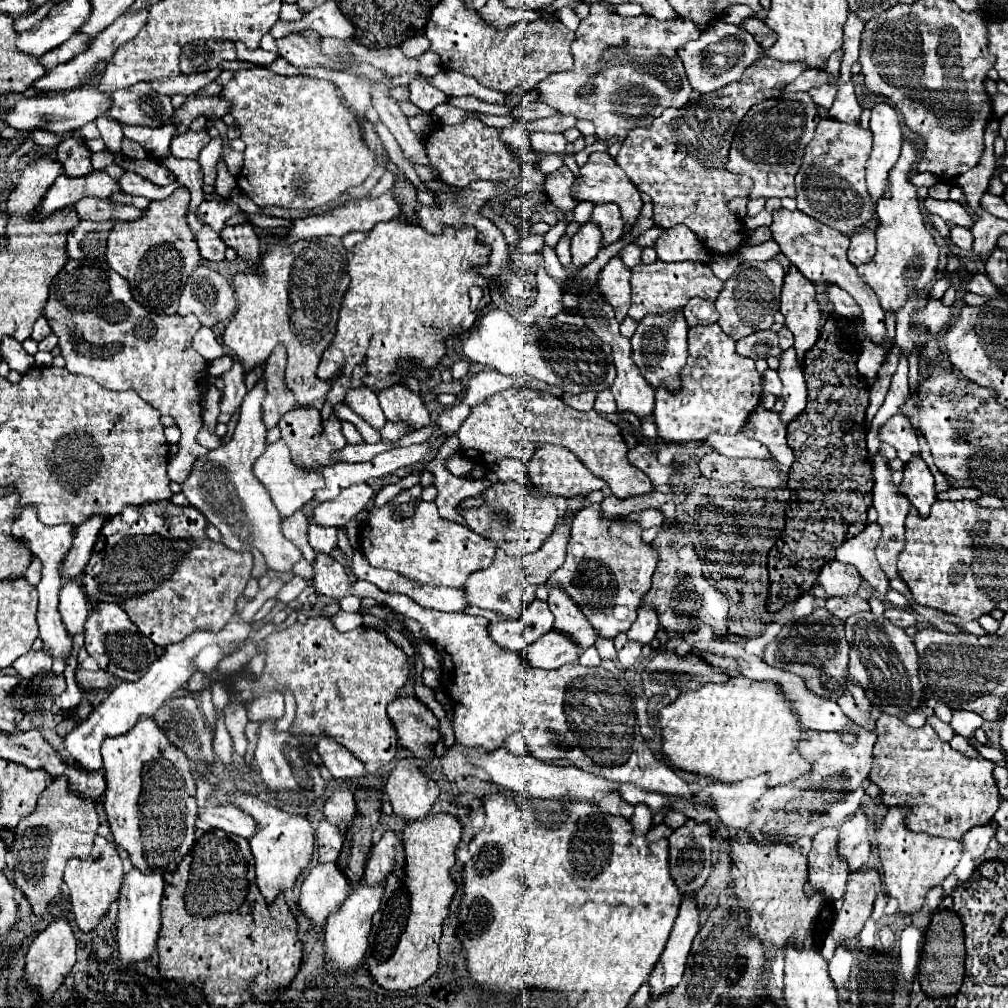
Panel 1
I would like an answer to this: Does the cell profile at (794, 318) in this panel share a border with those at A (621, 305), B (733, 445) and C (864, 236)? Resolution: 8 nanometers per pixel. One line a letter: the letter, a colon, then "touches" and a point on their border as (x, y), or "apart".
A: apart
B: apart
C: apart

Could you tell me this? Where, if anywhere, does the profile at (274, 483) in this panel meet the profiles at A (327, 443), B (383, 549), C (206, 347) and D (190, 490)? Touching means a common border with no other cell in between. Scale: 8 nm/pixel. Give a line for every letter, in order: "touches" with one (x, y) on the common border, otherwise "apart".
A: touches (294, 458)
B: apart
C: apart
D: touches (263, 485)

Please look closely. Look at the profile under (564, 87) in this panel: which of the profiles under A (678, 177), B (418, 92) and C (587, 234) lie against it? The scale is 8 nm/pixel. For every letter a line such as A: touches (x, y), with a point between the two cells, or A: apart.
A: touches (654, 118)
B: apart
C: apart

